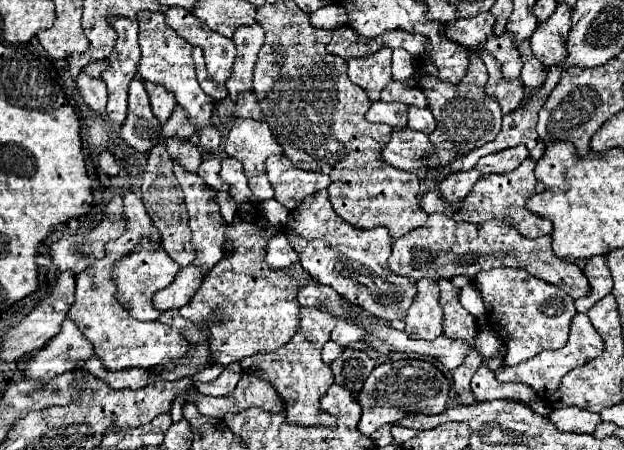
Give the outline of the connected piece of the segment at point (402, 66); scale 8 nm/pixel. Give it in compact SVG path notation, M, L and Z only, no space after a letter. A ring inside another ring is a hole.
M397 48L392 51L391 73L393 80L401 82L409 80L409 76L415 74L415 66L417 66L417 62L407 50Z

